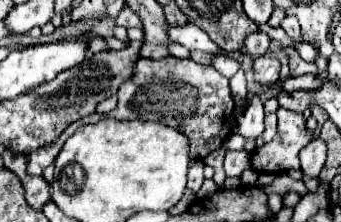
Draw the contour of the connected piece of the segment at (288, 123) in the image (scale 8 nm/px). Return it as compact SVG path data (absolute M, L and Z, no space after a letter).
M280 107L276 115L276 137L252 153L252 169L258 173L286 173L300 167L298 153L312 139L312 133L306 131L306 119L300 113Z

